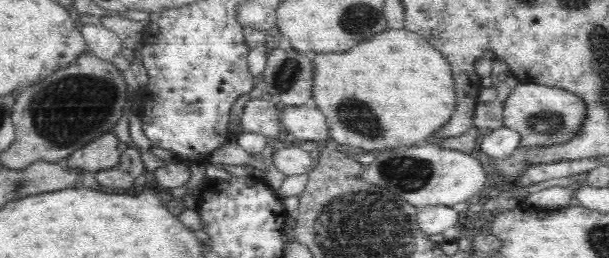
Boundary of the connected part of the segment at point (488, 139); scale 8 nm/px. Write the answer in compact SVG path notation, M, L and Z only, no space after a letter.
M501 125L497 131L484 133L479 141L477 153L485 159L506 158L519 148L520 135Z

